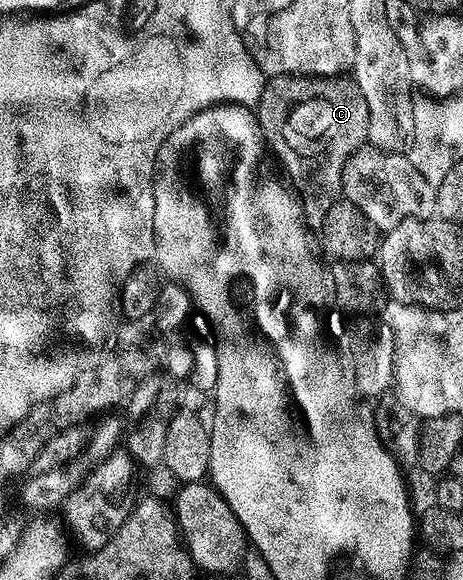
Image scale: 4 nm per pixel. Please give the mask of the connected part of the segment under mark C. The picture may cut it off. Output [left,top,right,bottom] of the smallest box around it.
[256,75,369,230]

